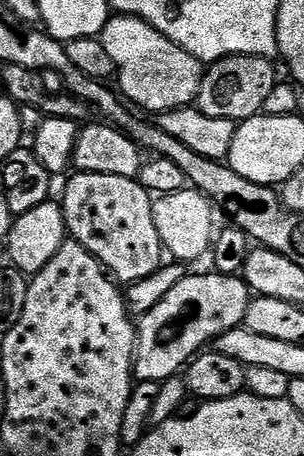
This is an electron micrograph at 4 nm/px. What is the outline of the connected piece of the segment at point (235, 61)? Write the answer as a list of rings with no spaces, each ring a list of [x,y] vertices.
[[[237,54],[209,63],[202,76],[197,109],[202,110],[204,116],[220,116],[236,123],[263,113],[264,100],[268,100],[272,88],[276,85],[274,64],[269,58],[257,58],[247,54]]]

